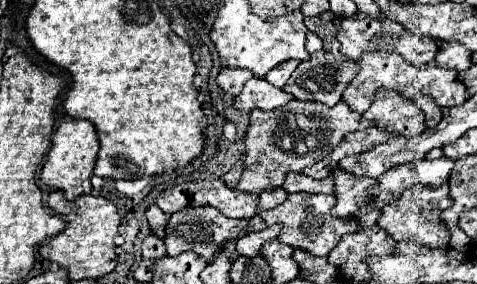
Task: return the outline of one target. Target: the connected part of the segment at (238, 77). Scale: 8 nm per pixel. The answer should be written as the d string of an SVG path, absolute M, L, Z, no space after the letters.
M223 68L221 74L217 76L217 84L219 84L225 92L237 96L237 94L243 90L243 84L245 84L249 78L253 78L253 72L247 72L245 68Z

